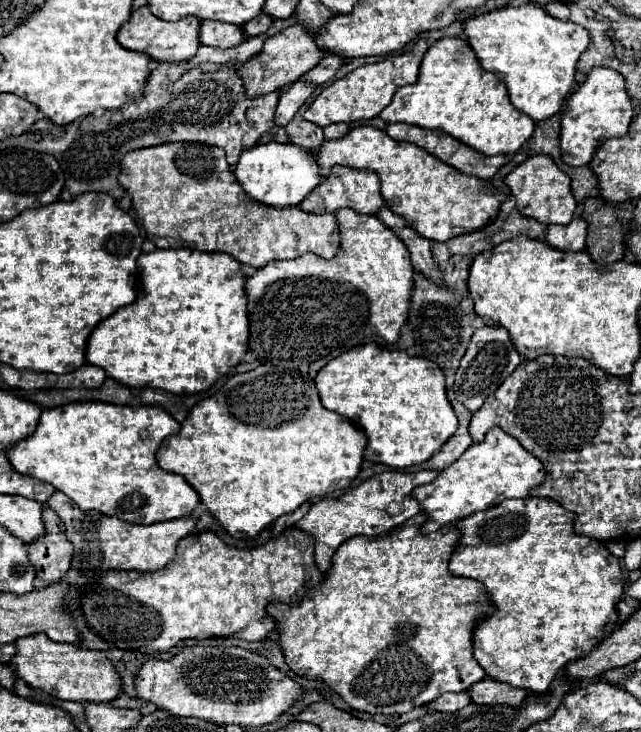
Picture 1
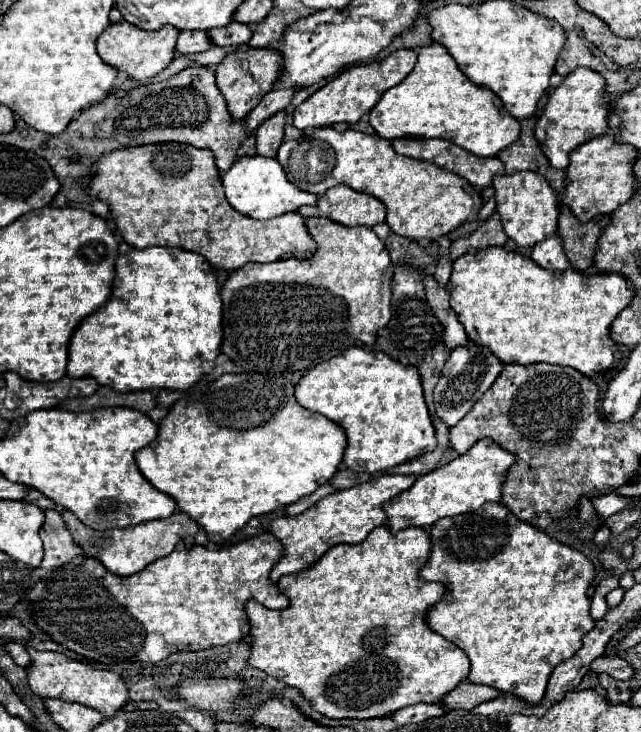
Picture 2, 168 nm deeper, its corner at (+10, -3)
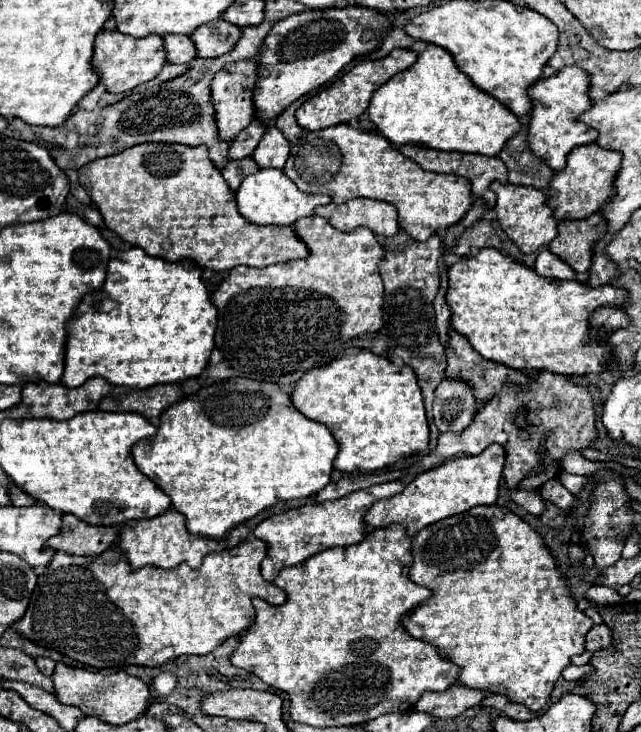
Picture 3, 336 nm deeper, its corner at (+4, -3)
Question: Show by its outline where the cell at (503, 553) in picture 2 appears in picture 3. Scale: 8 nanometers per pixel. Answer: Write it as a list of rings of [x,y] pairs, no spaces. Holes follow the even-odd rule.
[[[478,505],[466,513],[442,519],[434,525],[428,525],[426,529],[422,529],[414,541],[412,541],[412,553],[414,553],[414,561],[412,561],[412,569],[410,569],[410,579],[418,585],[424,585],[432,591],[432,599],[428,599],[426,603],[418,605],[410,615],[406,615],[406,619],[402,619],[406,631],[412,637],[430,641],[432,645],[436,645],[440,649],[440,653],[448,659],[452,659],[462,671],[458,675],[458,683],[466,685],[466,687],[474,687],[474,689],[484,689],[484,691],[492,691],[492,693],[500,693],[504,697],[508,697],[514,703],[522,703],[532,711],[540,711],[548,699],[550,693],[554,689],[554,683],[560,679],[562,671],[572,663],[570,659],[574,655],[582,655],[584,653],[584,639],[586,633],[592,629],[592,619],[580,611],[576,607],[576,601],[570,595],[570,587],[566,583],[566,577],[562,575],[562,569],[558,565],[558,559],[550,553],[550,549],[544,545],[542,537],[524,521],[520,519],[516,513],[512,513],[506,507],[498,507],[498,505]]]

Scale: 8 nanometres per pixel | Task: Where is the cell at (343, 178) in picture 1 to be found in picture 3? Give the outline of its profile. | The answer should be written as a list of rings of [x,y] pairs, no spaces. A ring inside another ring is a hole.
[[[356,197],[344,205],[328,203],[324,207],[316,207],[314,215],[328,219],[340,231],[352,231],[358,227],[368,227],[376,235],[390,237],[398,231],[396,207],[376,199]]]

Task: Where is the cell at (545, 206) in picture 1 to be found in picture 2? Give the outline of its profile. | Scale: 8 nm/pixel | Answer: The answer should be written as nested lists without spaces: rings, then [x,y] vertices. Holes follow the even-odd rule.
[[[524,171],[514,175],[502,175],[494,179],[496,191],[496,213],[500,215],[502,227],[518,247],[532,247],[552,235],[558,229],[558,197],[556,191],[536,173]]]

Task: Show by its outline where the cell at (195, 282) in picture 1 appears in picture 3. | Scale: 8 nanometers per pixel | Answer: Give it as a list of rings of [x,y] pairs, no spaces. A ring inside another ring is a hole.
[[[132,247],[108,263],[104,289],[88,293],[70,319],[62,383],[66,387],[80,387],[92,377],[102,377],[112,385],[146,389],[158,383],[180,383],[198,377],[206,369],[214,349],[216,317],[218,309],[202,281],[198,263],[192,259],[172,263]]]

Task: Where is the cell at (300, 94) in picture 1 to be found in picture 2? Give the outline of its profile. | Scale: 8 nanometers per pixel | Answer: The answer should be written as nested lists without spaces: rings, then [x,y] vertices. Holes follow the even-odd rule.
[[[280,111],[262,123],[256,131],[256,153],[262,157],[276,157],[278,147],[282,145],[284,137],[284,117],[286,113]]]

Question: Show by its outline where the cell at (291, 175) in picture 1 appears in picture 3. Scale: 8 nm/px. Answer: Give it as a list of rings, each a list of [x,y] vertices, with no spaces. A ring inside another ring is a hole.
[[[258,169],[252,175],[246,175],[242,179],[238,191],[236,191],[236,203],[240,213],[258,225],[294,225],[298,219],[312,215],[314,207],[330,203],[328,195],[308,195],[302,193],[286,175],[282,169]]]

